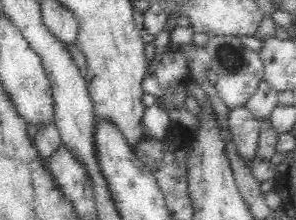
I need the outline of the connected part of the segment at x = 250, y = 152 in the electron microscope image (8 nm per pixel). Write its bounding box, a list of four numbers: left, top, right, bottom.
[228,106,260,165]

